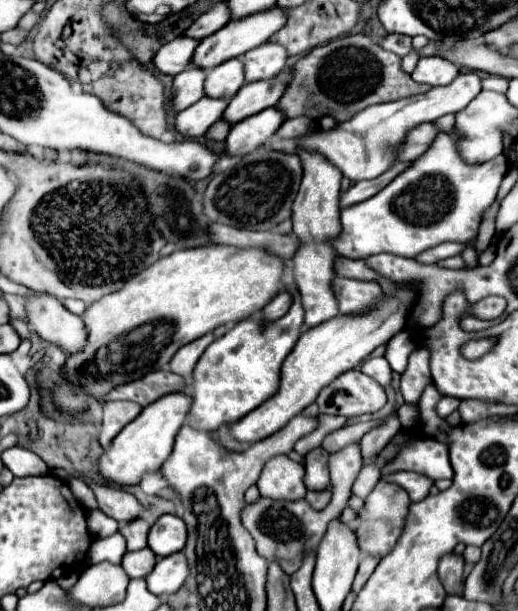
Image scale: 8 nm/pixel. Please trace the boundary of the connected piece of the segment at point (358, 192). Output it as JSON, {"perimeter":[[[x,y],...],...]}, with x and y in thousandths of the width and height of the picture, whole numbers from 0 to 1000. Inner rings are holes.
{"perimeter":[[[770,264],[763,267],[751,280],[743,280],[736,290],[716,293],[716,296],[693,296],[685,303],[678,303],[662,319],[658,319],[658,339],[674,339],[685,332],[697,332],[720,319],[728,319],[743,303],[751,303],[770,283],[778,283],[782,277],[790,277],[790,264]]]}

